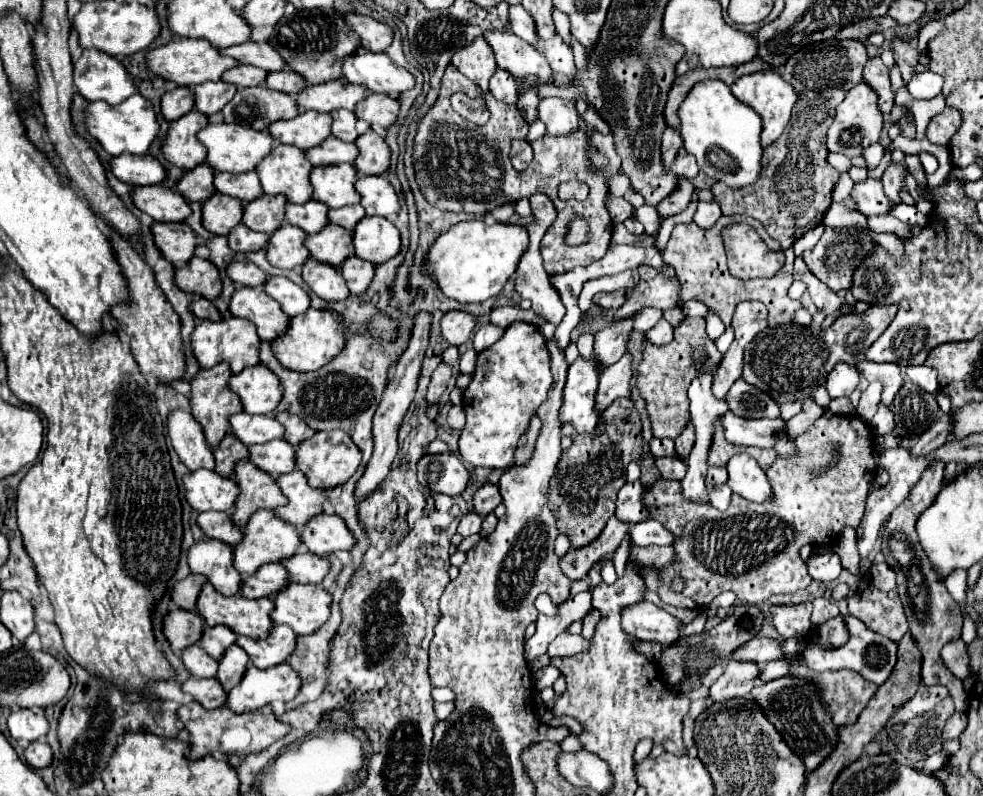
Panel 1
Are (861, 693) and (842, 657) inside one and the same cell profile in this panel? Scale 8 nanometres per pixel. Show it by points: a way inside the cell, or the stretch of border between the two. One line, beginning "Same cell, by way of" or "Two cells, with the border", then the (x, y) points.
Two cells, with the border (797, 664), (802, 664), (816, 673), (836, 672), (837, 670), (844, 669), (854, 670), (863, 678), (874, 682), (878, 687)

